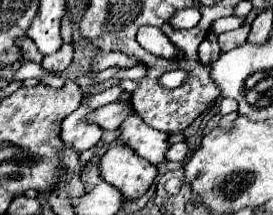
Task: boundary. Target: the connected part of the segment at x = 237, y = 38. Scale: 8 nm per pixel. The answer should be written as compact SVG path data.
M245 23L243 27L239 27L239 29L235 29L235 31L229 31L229 33L221 33L221 35L217 35L217 41L219 41L221 53L223 53L225 49L235 49L235 47L243 45L245 39L247 39L247 35L249 35L249 29L251 29L251 27Z

